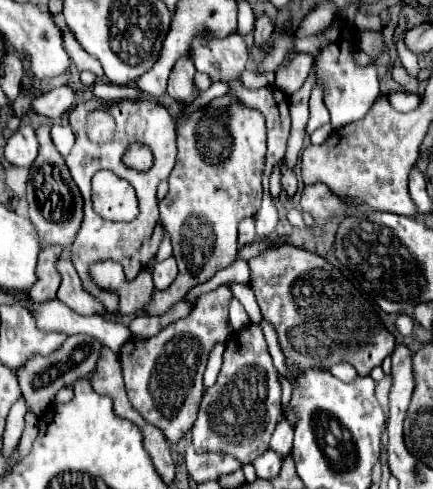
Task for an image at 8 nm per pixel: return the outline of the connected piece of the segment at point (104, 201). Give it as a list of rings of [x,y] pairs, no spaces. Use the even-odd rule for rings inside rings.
[[[100,170],[94,174],[92,202],[94,212],[104,220],[134,220],[138,216],[134,188],[110,170]]]

